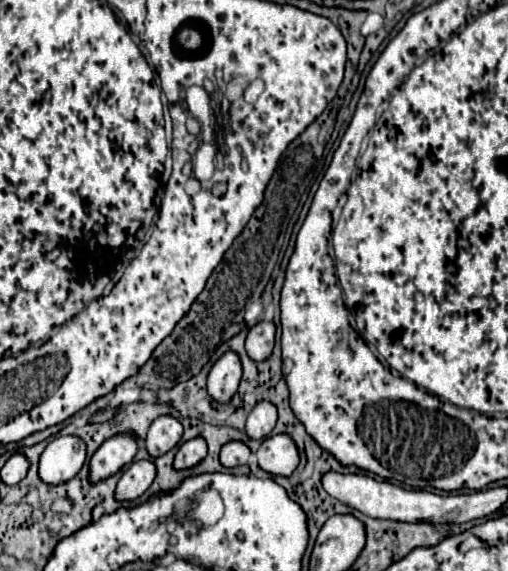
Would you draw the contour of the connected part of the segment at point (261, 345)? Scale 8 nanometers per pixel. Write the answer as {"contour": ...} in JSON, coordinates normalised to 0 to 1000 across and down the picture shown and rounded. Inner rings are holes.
{"contour":[[[510,564],[486,585],[486,620],[502,634],[518,634],[533,623],[541,602],[541,567],[537,564]]]}

